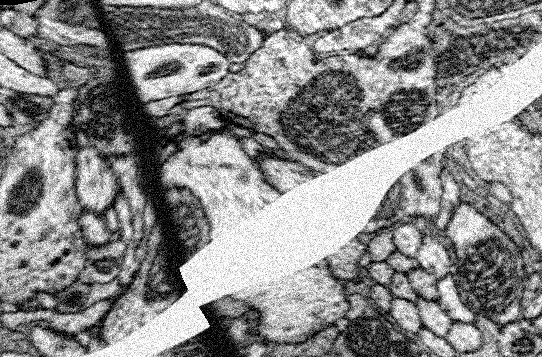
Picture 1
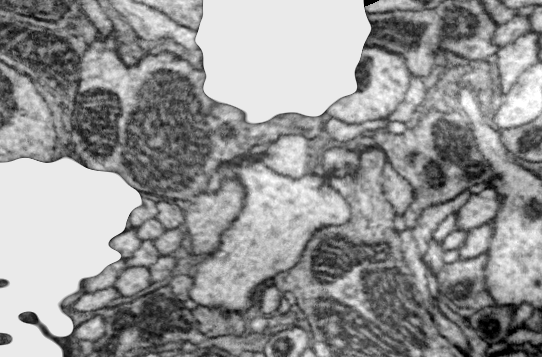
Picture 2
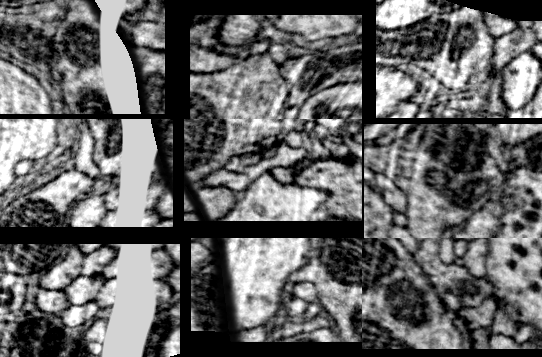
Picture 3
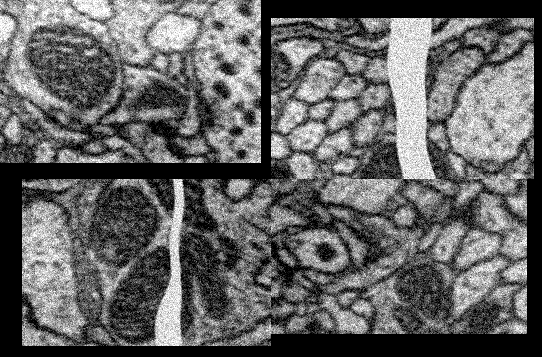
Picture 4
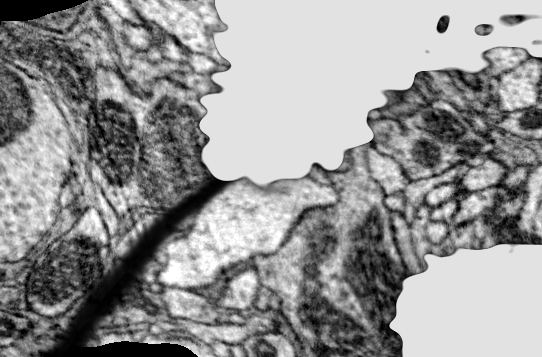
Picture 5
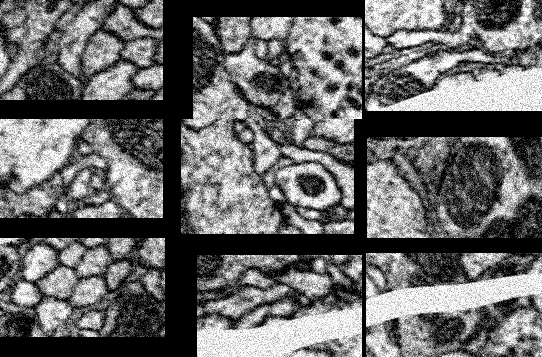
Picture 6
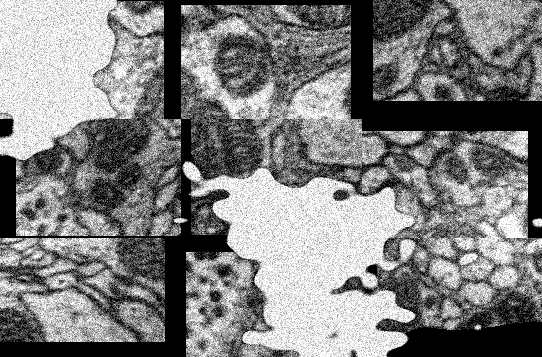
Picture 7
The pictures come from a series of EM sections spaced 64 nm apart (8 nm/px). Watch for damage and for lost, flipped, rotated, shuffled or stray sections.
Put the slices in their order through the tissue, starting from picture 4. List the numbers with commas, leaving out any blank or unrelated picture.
4, 6, 7, 3, 1, 2, 5

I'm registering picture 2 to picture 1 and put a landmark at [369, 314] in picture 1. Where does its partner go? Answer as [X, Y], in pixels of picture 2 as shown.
[164, 293]

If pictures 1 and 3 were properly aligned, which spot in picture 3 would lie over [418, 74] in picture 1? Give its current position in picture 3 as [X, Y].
[76, 63]

